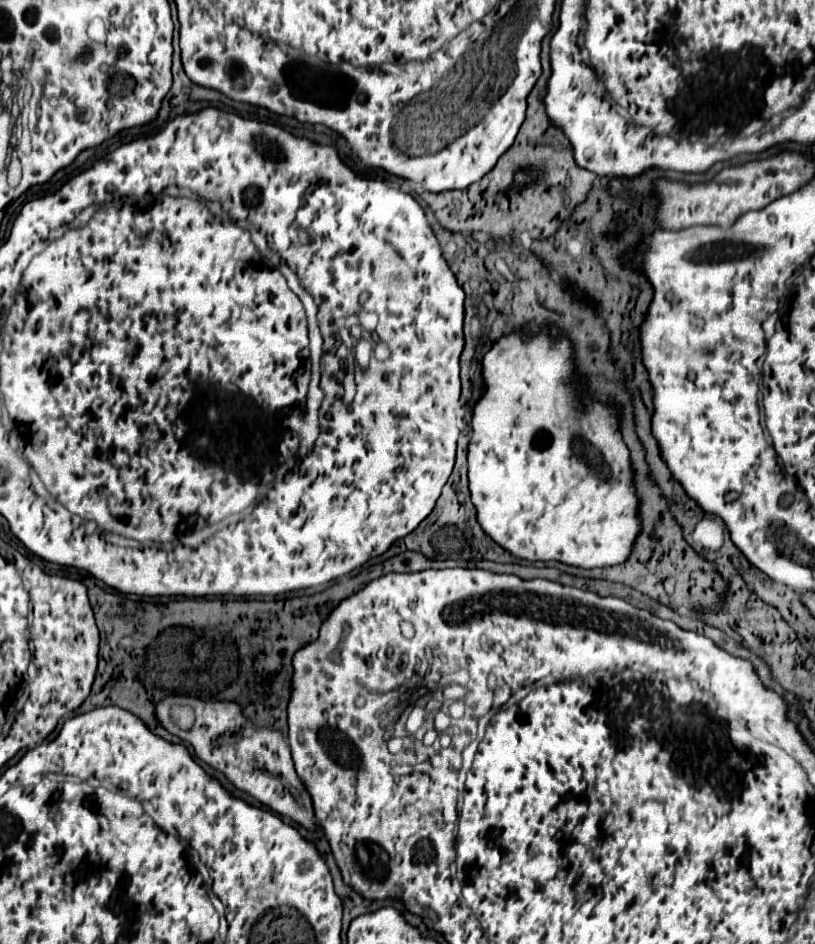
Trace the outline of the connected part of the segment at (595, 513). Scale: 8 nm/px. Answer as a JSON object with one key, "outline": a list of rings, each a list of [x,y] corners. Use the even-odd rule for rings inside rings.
{"outline":[[[542,331],[538,337],[530,339],[526,345],[518,335],[502,337],[482,359],[484,365],[484,381],[486,381],[486,393],[474,407],[472,417],[472,435],[470,435],[470,447],[468,447],[468,479],[470,479],[470,493],[472,503],[478,505],[480,525],[482,529],[504,549],[514,553],[516,557],[528,559],[528,561],[562,561],[574,567],[608,567],[624,563],[630,555],[630,547],[634,541],[634,535],[640,531],[638,523],[638,499],[634,495],[632,485],[632,471],[630,471],[630,453],[618,433],[618,417],[614,409],[602,405],[602,403],[590,403],[582,405],[576,401],[578,387],[574,385],[574,365],[572,365],[572,345],[568,339],[550,339],[546,331]]]}

